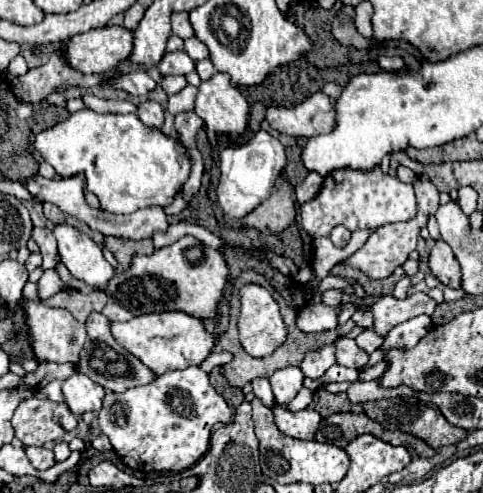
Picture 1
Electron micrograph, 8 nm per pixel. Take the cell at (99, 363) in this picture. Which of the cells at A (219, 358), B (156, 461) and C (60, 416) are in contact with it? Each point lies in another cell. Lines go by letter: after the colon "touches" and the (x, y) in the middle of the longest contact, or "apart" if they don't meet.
A: apart
B: touches (129, 388)
C: apart

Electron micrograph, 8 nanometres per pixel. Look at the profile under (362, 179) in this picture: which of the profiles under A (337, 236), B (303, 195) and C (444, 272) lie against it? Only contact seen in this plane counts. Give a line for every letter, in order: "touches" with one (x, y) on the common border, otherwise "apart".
A: touches (340, 224)
B: touches (316, 195)
C: apart

